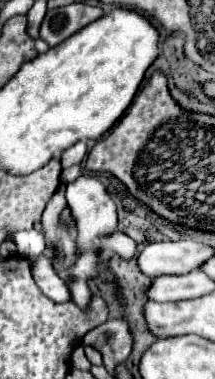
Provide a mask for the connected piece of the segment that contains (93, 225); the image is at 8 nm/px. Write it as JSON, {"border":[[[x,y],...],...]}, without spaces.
{"border":[[[80,176],[78,180],[70,182],[66,186],[66,202],[72,210],[72,216],[76,220],[76,230],[78,230],[78,236],[76,236],[76,242],[82,250],[82,256],[76,260],[74,266],[70,266],[68,274],[74,274],[76,278],[92,278],[96,276],[96,268],[98,268],[98,256],[96,256],[96,238],[102,236],[102,234],[110,234],[116,230],[116,224],[118,224],[118,218],[116,218],[116,204],[112,202],[112,198],[108,196],[104,184],[100,180],[94,180],[90,176]]]}

